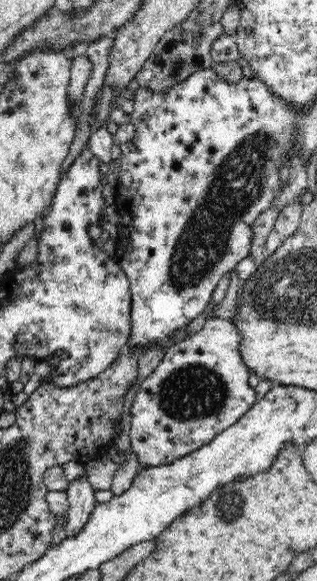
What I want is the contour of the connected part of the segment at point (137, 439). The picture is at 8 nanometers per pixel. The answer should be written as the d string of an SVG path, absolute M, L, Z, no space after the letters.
M208 316L206 318L204 327L194 335L187 335L182 341L171 345L166 353L164 354L162 360L160 360L159 365L156 369L141 382L139 391L135 394L135 401L131 407L131 426L129 428L130 432L130 447L137 455L138 464L146 464L146 466L163 466L165 464L171 464L187 454L191 454L194 450L209 444L217 434L221 434L223 430L233 426L239 418L243 416L253 407L255 402L257 402L257 396L255 395L255 389L249 385L247 378L249 378L250 372L249 367L243 363L243 357L241 357L241 349L239 349L239 342L241 342L241 335L237 331L237 327L233 325L233 322L228 319L219 318L217 316Z

